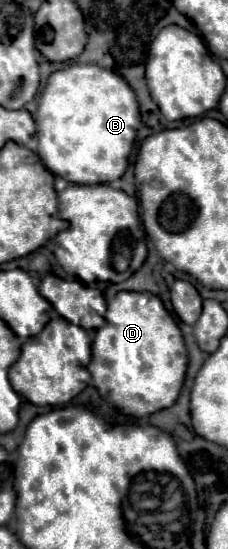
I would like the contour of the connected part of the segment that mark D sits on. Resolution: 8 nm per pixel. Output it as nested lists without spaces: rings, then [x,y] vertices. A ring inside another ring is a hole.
[[[120,291],[108,303],[106,325],[96,331],[92,343],[88,373],[112,407],[134,419],[172,407],[182,389],[186,367],[182,333],[156,295]]]

